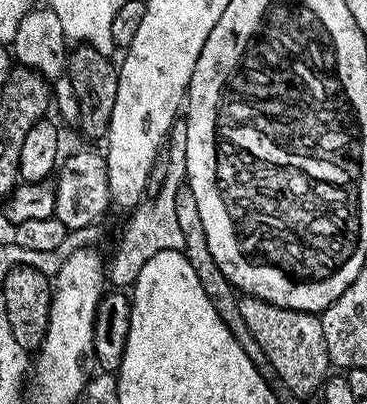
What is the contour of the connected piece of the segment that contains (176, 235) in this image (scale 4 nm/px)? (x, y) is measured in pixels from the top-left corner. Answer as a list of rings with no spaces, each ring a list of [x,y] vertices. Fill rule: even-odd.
[[[165,182],[156,196],[140,202],[130,212],[127,224],[115,243],[115,252],[109,255],[109,279],[116,288],[127,289],[135,284],[141,273],[141,265],[153,257],[153,253],[162,251],[182,251],[185,245],[185,233],[181,233],[181,224],[177,221],[177,193],[180,184]]]

